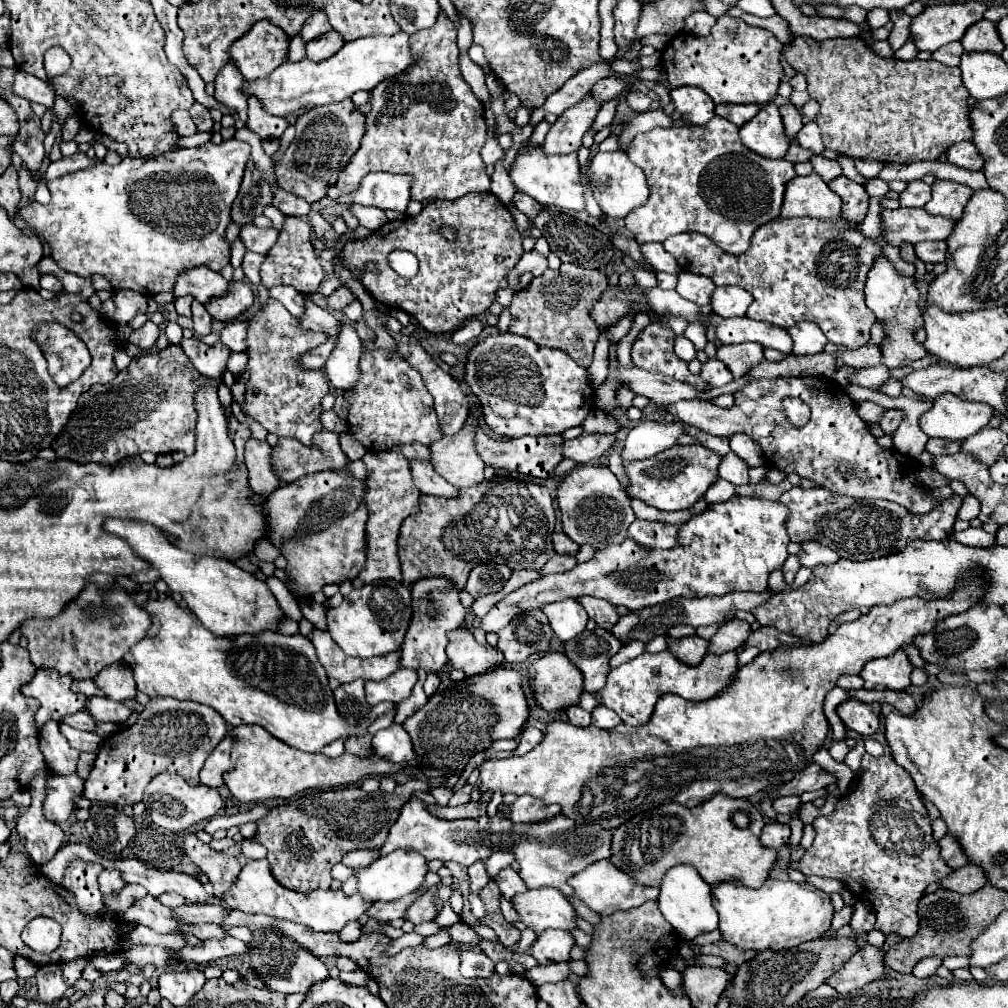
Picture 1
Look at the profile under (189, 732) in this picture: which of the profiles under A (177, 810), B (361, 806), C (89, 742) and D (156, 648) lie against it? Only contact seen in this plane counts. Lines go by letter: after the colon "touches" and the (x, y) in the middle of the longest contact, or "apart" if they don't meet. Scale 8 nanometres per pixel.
A: touches (168, 772)
B: apart
C: touches (100, 745)
D: touches (196, 702)

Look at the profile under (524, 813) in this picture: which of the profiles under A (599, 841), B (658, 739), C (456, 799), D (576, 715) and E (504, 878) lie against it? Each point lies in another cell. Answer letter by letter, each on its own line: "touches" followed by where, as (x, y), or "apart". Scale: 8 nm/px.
A: touches (534, 823)
B: touches (541, 801)
C: apart
D: apart
E: apart

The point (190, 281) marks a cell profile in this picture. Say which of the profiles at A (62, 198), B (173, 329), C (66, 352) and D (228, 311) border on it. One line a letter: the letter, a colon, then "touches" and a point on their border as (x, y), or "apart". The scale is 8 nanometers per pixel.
A: touches (192, 268)
B: apart
C: apart
D: touches (219, 296)

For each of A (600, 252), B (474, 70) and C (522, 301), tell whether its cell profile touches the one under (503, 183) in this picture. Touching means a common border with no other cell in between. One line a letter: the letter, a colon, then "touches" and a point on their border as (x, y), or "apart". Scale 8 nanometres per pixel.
A: touches (512, 198)
B: apart
C: apart

